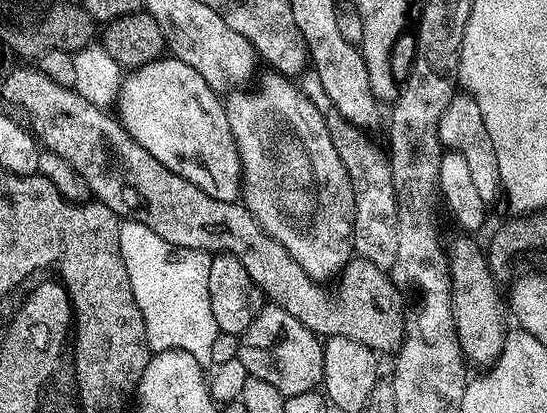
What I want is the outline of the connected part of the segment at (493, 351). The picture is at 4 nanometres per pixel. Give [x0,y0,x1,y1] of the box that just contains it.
[447,237,507,365]

